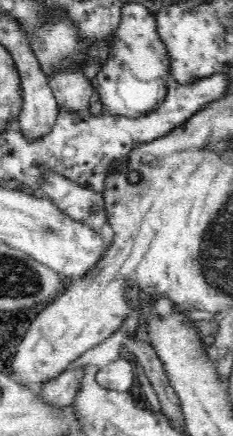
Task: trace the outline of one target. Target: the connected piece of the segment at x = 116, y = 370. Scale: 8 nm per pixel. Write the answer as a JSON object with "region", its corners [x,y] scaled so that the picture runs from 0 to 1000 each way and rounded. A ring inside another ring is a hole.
{"region":[[[515,819],[421,846],[408,867],[438,892],[549,906],[575,881],[575,844],[545,823]]]}

